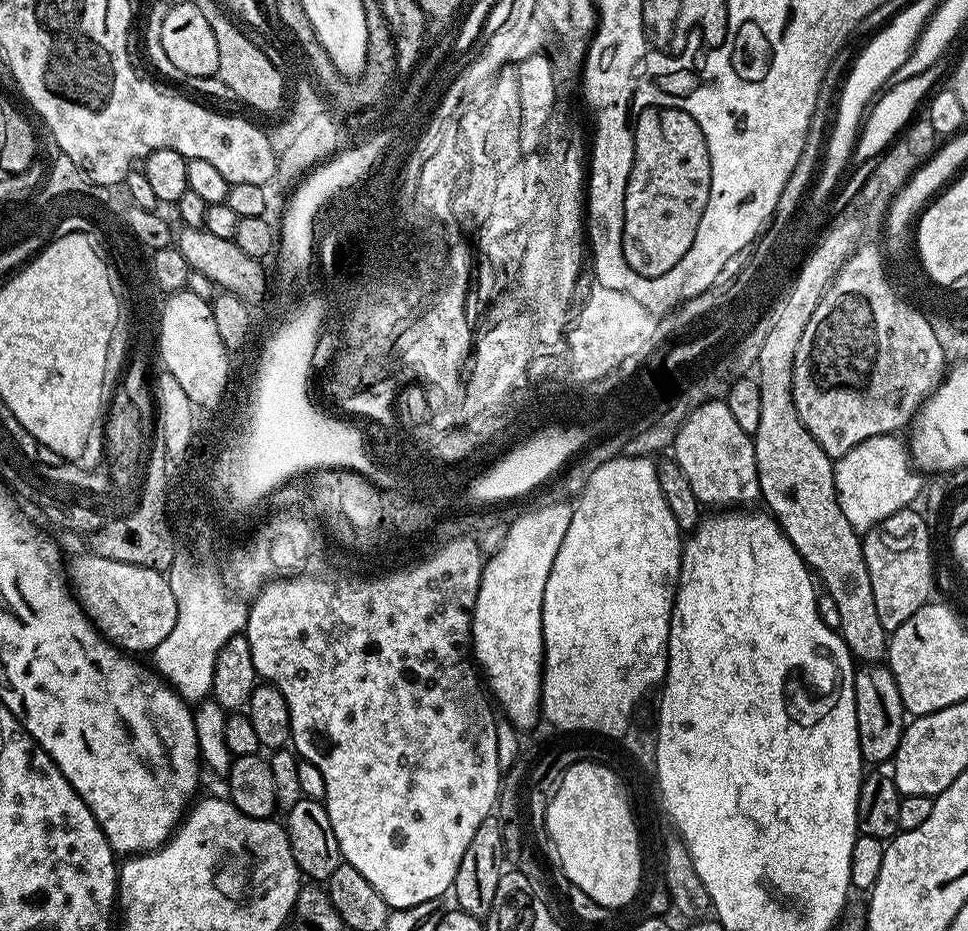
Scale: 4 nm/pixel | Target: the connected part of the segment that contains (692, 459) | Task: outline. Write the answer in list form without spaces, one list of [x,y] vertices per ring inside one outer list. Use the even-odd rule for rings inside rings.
[[[723,399],[707,400],[682,422],[674,443],[675,450],[676,465],[682,470],[682,474],[686,474],[686,482],[690,482],[690,490],[694,490],[701,505],[748,506],[751,505],[748,504],[751,500],[760,500],[760,483],[752,436],[746,430],[742,430],[742,426],[738,426],[734,414],[730,414],[730,406]]]

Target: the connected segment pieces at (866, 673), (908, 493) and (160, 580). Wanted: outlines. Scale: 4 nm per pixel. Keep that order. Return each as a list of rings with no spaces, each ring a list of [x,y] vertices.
[[[865,663],[856,669],[856,685],[854,686],[856,699],[856,721],[858,722],[858,746],[862,750],[865,765],[884,766],[891,761],[898,750],[898,742],[902,742],[902,734],[906,727],[906,713],[902,694],[898,694],[898,682],[894,682],[894,674],[887,663]]]
[[[896,434],[866,438],[866,442],[854,446],[845,456],[835,461],[834,482],[836,483],[838,506],[842,506],[842,514],[846,514],[846,522],[850,522],[850,526],[854,526],[856,532],[861,534],[869,532],[875,524],[890,518],[890,514],[909,507],[912,500],[921,492],[921,473],[914,470],[908,445],[903,439],[899,440],[900,438]]]
[[[95,554],[80,556],[70,568],[70,587],[80,602],[88,619],[96,626],[96,631],[115,647],[129,653],[146,652],[152,654],[155,648],[174,629],[178,619],[178,605],[170,590],[167,575],[161,569],[134,566],[130,562],[114,562]]]

